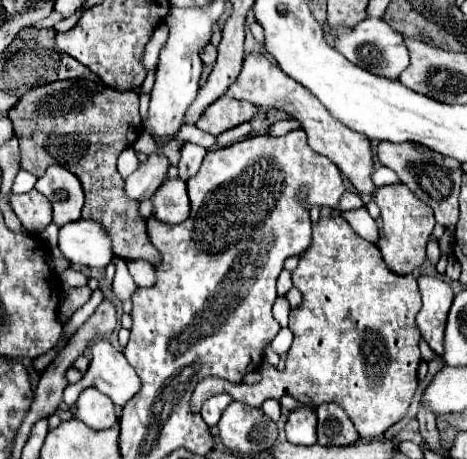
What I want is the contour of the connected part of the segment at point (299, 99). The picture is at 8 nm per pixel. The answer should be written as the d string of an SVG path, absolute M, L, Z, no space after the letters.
M246 55L240 79L236 79L226 95L242 101L250 101L254 105L262 107L276 107L284 109L290 117L298 119L302 123L302 129L308 135L308 145L320 153L326 155L338 169L350 179L354 189L362 195L374 195L376 185L372 183L372 173L374 173L374 159L372 159L372 143L368 137L362 137L360 133L352 131L350 127L342 125L338 119L330 117L328 109L302 85L298 85L294 79L290 79L276 63L270 63L266 55Z

